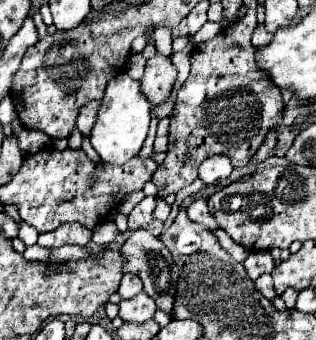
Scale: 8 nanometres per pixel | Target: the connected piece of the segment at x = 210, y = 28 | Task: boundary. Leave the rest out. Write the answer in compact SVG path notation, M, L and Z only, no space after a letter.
M207 21L206 24L192 36L192 44L198 46L198 44L202 44L202 42L208 42L208 40L212 40L212 38L221 31L222 27L218 23Z

